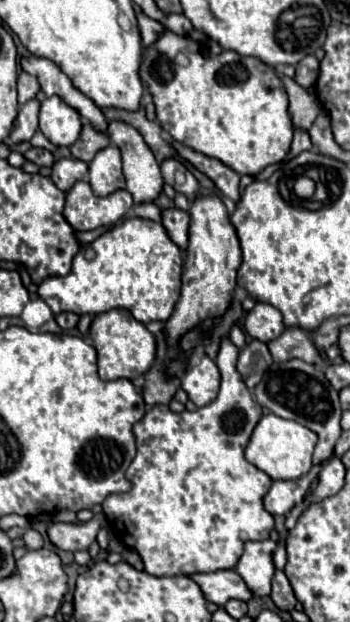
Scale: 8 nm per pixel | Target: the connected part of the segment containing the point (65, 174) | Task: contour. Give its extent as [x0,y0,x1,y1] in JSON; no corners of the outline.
[51,159,87,193]

